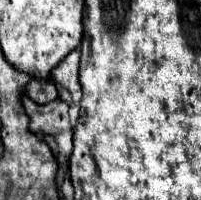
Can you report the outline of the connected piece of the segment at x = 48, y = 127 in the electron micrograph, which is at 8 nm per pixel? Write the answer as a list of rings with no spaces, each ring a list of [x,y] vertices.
[[[23,95],[23,107],[27,111],[27,115],[31,117],[31,131],[39,137],[43,135],[57,135],[61,131],[71,129],[69,123],[69,105],[61,99],[55,99],[51,103],[39,105],[35,101],[31,101],[27,95]]]

